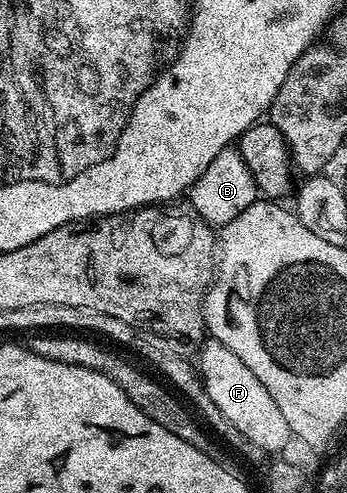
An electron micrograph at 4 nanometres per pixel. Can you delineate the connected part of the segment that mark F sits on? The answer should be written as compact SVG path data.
M208 339L200 346L199 357L198 372L206 387L206 395L214 399L214 407L218 407L218 411L222 411L222 415L226 415L226 419L230 419L230 423L234 423L234 427L238 427L238 431L242 431L242 435L246 435L246 439L250 439L250 443L254 443L261 454L276 453L294 441L290 423L286 423L270 391L262 387L254 371L250 371L250 367L246 367L246 363L242 363L242 359L230 351L230 347Z

